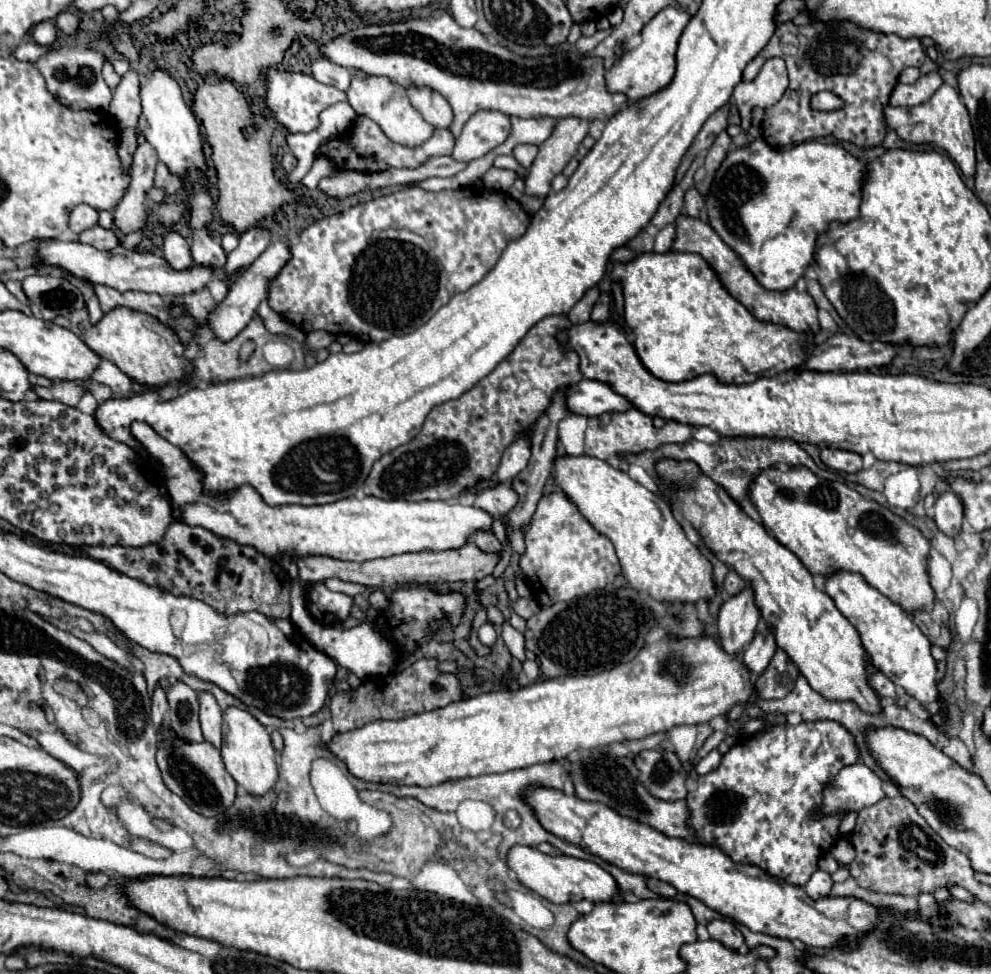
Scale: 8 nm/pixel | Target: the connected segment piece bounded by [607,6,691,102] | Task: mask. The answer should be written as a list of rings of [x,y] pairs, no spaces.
[[[667,6],[657,12],[643,26],[641,44],[633,50],[627,50],[607,70],[607,88],[611,88],[611,92],[627,92],[627,98],[631,102],[639,102],[643,96],[651,96],[651,92],[659,92],[659,88],[665,88],[675,74],[675,46],[689,20],[691,16],[681,8]]]

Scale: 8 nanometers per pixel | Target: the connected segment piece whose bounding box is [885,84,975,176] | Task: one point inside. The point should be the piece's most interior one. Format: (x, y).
(943, 120)

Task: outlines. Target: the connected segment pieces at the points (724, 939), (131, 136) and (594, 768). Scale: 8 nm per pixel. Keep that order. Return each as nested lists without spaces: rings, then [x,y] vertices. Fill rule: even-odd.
[[[713,920],[713,922],[709,922],[707,930],[713,940],[721,942],[723,946],[727,946],[731,950],[739,950],[745,944],[743,934],[737,930],[737,926],[731,920]]]
[[[123,128],[121,130],[121,142],[119,142],[119,158],[123,160],[123,166],[129,170],[131,168],[131,156],[137,148],[137,134],[133,128]]]
[[[601,756],[601,758],[579,758],[571,762],[571,780],[575,786],[575,794],[581,800],[593,800],[607,804],[609,808],[617,810],[623,816],[629,816],[633,820],[639,820],[643,824],[653,826],[655,830],[673,836],[673,838],[685,838],[695,842],[695,832],[689,828],[689,808],[685,800],[677,802],[665,802],[665,800],[655,800],[637,780],[639,772],[629,758],[615,758],[615,756]]]

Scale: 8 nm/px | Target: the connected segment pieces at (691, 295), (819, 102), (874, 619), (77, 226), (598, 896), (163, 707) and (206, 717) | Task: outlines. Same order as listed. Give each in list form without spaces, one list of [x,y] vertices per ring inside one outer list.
[[[641,254],[629,264],[617,264],[613,280],[621,280],[623,284],[625,322],[635,334],[635,350],[645,368],[659,380],[683,382],[715,372],[715,376],[723,376],[723,380],[739,380],[739,384],[745,384],[747,380],[755,380],[755,376],[775,376],[775,372],[783,372],[783,368],[799,368],[807,360],[809,332],[795,332],[787,326],[757,320],[723,288],[717,274],[699,254]]]
[[[819,92],[819,94],[813,96],[811,106],[815,110],[837,110],[837,108],[843,106],[843,102],[835,94],[831,94],[831,92]]]
[[[833,572],[825,576],[825,592],[833,598],[839,612],[855,626],[861,636],[861,644],[871,656],[871,662],[879,672],[883,672],[893,684],[899,684],[917,698],[927,712],[937,714],[943,704],[937,698],[937,668],[931,656],[931,644],[925,634],[915,626],[911,616],[877,588],[869,586],[861,574],[855,572]]]
[[[79,204],[73,212],[71,212],[71,220],[69,220],[69,230],[73,234],[81,234],[83,230],[91,230],[97,226],[97,218],[99,212],[87,204]]]
[[[515,846],[507,854],[507,866],[525,888],[537,892],[541,898],[553,904],[579,902],[579,900],[589,900],[593,904],[611,902],[619,894],[619,888],[617,888],[617,882],[613,882],[613,876],[589,860],[579,860],[565,854],[547,856],[537,848]]]
[[[157,688],[155,694],[153,694],[153,722],[155,722],[157,732],[159,732],[161,726],[163,726],[165,712],[167,712],[167,698],[165,698],[165,692],[163,692],[161,688]]]
[[[201,692],[199,694],[199,702],[201,702],[201,712],[199,712],[199,720],[201,720],[201,728],[203,728],[203,736],[207,742],[211,742],[215,748],[221,748],[221,708],[219,704],[215,704],[215,698],[209,692]]]

